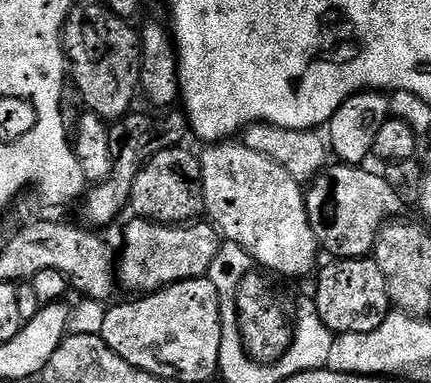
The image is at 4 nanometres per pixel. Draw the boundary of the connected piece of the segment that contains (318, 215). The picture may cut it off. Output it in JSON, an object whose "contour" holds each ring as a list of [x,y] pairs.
{"contour":[[[331,165],[311,180],[305,191],[309,225],[317,237],[320,248],[335,259],[361,259],[370,256],[375,250],[375,242],[380,229],[388,221],[394,220],[403,211],[403,199],[395,192],[395,187],[383,175],[375,171],[366,171],[363,165]]]}

